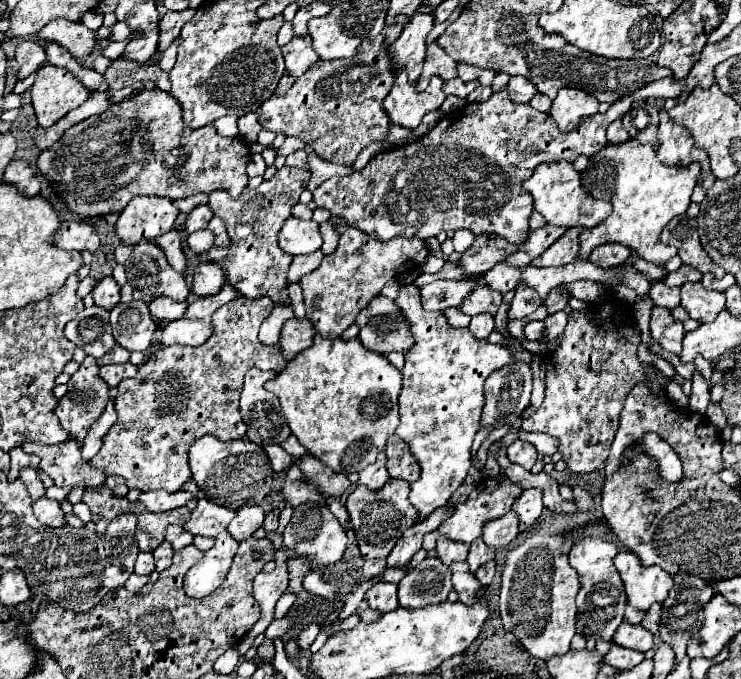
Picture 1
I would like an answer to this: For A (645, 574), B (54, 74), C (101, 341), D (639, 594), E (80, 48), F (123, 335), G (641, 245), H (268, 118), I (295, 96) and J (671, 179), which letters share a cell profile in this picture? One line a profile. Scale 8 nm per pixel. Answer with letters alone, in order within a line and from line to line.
A D
B
C
E
F
G J
H I

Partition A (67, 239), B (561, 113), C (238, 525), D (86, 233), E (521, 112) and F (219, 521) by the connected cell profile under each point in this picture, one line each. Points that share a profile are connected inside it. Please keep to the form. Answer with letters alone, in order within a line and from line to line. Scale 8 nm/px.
A D
B
C
E
F

